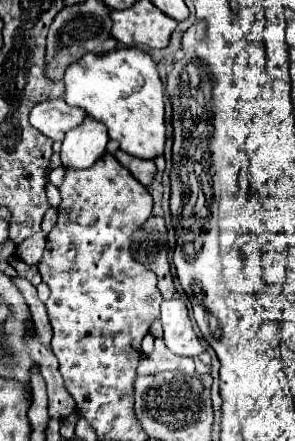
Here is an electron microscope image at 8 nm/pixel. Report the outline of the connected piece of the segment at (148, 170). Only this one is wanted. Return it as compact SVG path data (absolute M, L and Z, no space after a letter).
M115 150L113 156L117 158L117 162L121 166L125 166L143 186L149 186L149 182L153 180L155 176L155 164L153 160L143 160L143 158L135 158L135 156L129 156L129 154L123 154L121 150Z

